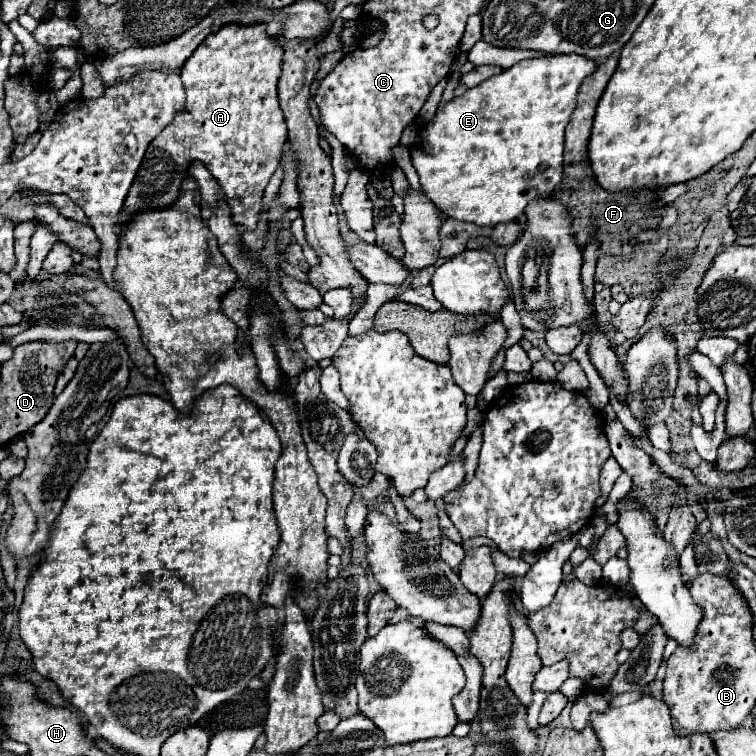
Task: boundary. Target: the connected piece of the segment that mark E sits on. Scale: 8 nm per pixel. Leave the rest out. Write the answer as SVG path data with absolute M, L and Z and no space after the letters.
M578 53L524 59L446 103L422 127L410 149L412 165L420 175L420 185L428 199L452 219L470 221L478 227L494 227L514 221L536 197L550 197L562 181L564 129L576 109L576 93L596 67L596 61Z

